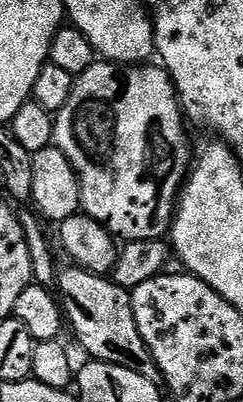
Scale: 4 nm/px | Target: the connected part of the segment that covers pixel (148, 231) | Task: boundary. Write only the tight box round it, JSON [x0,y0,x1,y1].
[53,63,192,242]

